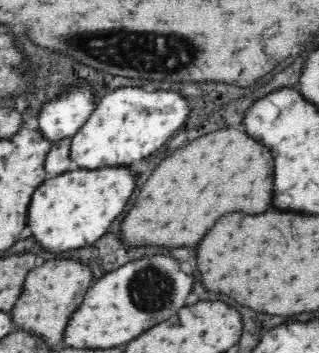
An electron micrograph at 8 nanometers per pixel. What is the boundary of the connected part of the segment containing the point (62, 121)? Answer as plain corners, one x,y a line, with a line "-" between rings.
74,85
42,107
40,131
52,142
72,137
86,123
95,107
94,91
86,85

